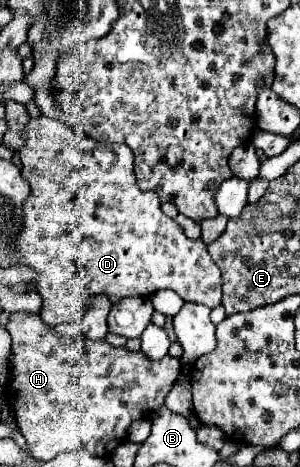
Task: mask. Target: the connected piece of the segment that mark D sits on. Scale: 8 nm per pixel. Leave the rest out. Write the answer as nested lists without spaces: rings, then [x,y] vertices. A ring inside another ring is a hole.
[[[45,116],[39,118],[31,118],[23,130],[23,146],[19,148],[19,160],[21,160],[21,176],[29,182],[31,186],[31,196],[25,202],[25,224],[23,224],[23,232],[17,240],[17,254],[19,254],[19,264],[27,264],[37,272],[37,292],[43,298],[43,306],[41,306],[41,320],[47,322],[49,326],[57,326],[63,322],[81,322],[87,304],[89,304],[89,296],[91,294],[107,294],[115,300],[121,300],[123,296],[151,296],[153,292],[161,290],[161,288],[171,288],[175,290],[185,302],[195,302],[195,304],[205,304],[209,308],[215,308],[221,304],[221,274],[217,264],[213,262],[213,258],[207,252],[207,244],[197,238],[197,240],[189,240],[183,230],[161,212],[161,200],[157,198],[155,192],[143,192],[137,186],[135,180],[135,172],[133,172],[133,152],[125,146],[125,144],[111,144],[111,142],[97,142],[97,140],[89,140],[87,136],[75,134],[71,132],[71,128],[67,128],[65,124],[61,124],[59,120],[51,120]]]

